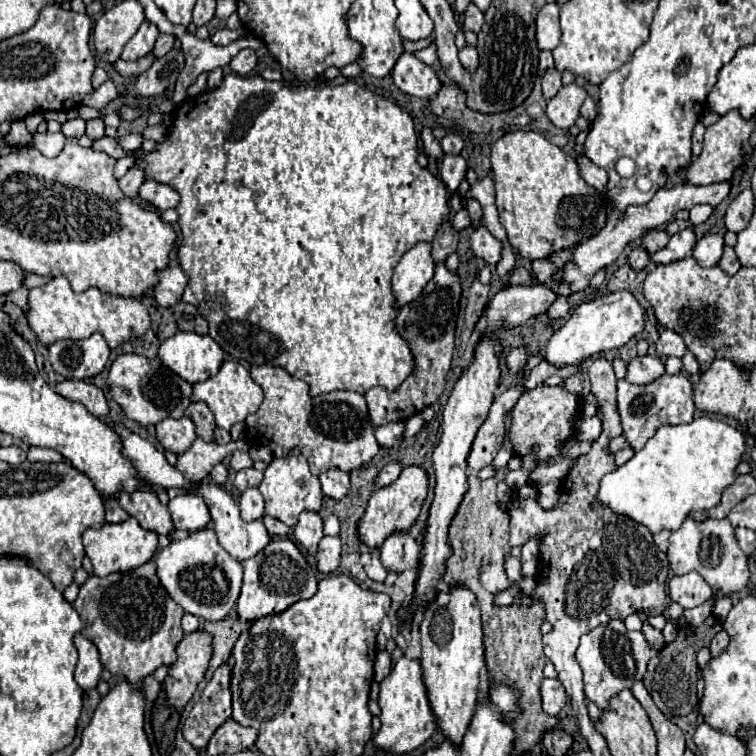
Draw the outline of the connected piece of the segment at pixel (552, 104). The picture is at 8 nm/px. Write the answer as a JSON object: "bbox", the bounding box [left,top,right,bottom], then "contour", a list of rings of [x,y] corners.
{"bbox":[546,84,588,130],"contour":[[[576,84],[562,86],[560,92],[552,100],[548,100],[548,106],[546,106],[546,114],[552,120],[552,124],[568,130],[576,122],[578,110],[586,96],[588,96],[586,90]]]}

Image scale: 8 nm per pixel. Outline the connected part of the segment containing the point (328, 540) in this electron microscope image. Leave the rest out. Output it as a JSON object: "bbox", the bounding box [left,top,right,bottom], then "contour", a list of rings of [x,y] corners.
{"bbox":[316,536,340,574],"contour":[[[324,536],[316,552],[316,568],[330,574],[340,566],[340,536]]]}

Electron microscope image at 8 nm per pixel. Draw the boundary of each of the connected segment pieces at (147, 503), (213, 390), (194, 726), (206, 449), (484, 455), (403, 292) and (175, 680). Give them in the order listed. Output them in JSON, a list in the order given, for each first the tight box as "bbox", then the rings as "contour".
[{"bbox":[116,488,174,534],"contour":[[[138,488],[134,492],[116,492],[118,504],[134,516],[142,528],[154,530],[156,534],[170,534],[174,530],[168,508],[160,504],[158,496],[152,490]]]},{"bbox":[192,360,264,430],"contour":[[[226,360],[216,376],[208,378],[206,382],[194,384],[194,394],[192,394],[194,402],[202,400],[210,406],[216,418],[216,426],[224,430],[230,430],[232,424],[244,422],[248,414],[254,414],[262,404],[262,398],[264,398],[262,388],[250,378],[250,372],[240,362],[234,362],[234,360]]]},{"bbox":[184,664,232,750],"contour":[[[222,664],[212,680],[208,682],[206,690],[202,692],[200,700],[194,704],[188,720],[184,722],[184,738],[196,748],[196,750],[206,750],[208,740],[212,738],[212,734],[216,732],[218,726],[222,726],[230,714],[232,714],[232,706],[230,706],[230,674],[232,668],[230,664]]]},{"bbox":[176,438,250,482],"contour":[[[196,438],[194,444],[182,454],[178,456],[176,468],[192,482],[202,482],[212,466],[216,466],[216,462],[220,462],[224,456],[232,454],[234,450],[248,450],[250,444],[242,442],[242,446],[238,446],[236,442],[230,442],[226,446],[220,446],[216,442],[204,442],[202,438]]]},{"bbox":[468,386,524,472],"contour":[[[522,386],[508,388],[494,400],[490,414],[488,414],[486,422],[480,426],[476,440],[472,444],[472,452],[468,456],[468,466],[474,472],[478,472],[484,466],[490,466],[494,456],[502,448],[504,434],[506,434],[506,424],[504,424],[506,414],[516,404],[516,400],[522,396],[522,392],[524,392]]]},{"bbox":[392,242,434,308],"contour":[[[420,242],[412,250],[408,250],[398,262],[392,276],[392,292],[394,292],[394,308],[402,308],[416,300],[428,280],[434,274],[434,262],[430,256],[430,244]]]},{"bbox":[164,630,212,710],"contour":[[[204,630],[190,632],[182,638],[176,648],[178,660],[170,666],[164,680],[168,704],[182,710],[186,702],[194,696],[196,686],[204,680],[208,662],[212,656],[212,634]]]}]

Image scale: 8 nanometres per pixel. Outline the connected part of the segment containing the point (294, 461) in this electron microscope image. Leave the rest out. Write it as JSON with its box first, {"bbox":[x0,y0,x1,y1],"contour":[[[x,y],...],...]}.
{"bbox":[258,448,324,526],"contour":[[[292,448],[282,458],[274,458],[266,466],[264,478],[258,486],[258,490],[262,492],[262,496],[266,500],[266,514],[272,516],[272,518],[282,520],[288,526],[296,526],[296,518],[302,510],[320,510],[322,498],[324,498],[318,476],[314,476],[310,472],[308,460],[304,458],[304,454],[298,448]]]}

